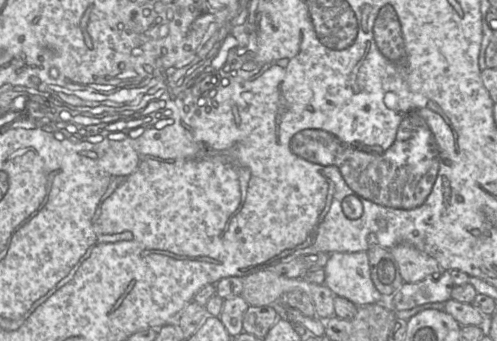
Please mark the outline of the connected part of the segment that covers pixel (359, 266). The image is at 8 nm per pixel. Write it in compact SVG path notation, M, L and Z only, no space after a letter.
M335 252L329 255L329 259L324 267L325 282L335 295L351 301L357 307L379 304L385 305L393 310L391 297L384 297L374 286L369 268L367 252Z

